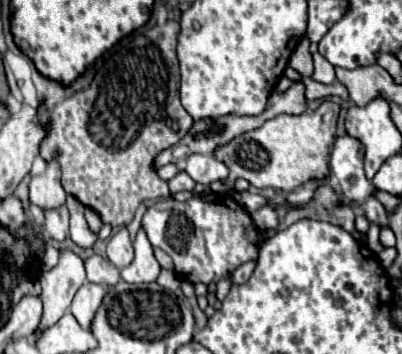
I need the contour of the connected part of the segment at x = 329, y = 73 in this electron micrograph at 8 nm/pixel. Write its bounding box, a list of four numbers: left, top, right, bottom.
[313,52,335,84]

